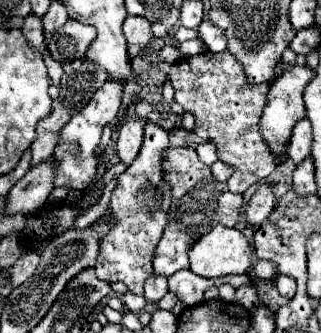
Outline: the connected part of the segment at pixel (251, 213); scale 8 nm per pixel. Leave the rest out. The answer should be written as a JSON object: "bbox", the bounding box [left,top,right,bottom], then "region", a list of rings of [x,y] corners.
{"bbox":[244,185,274,225],"region":[[[268,185],[268,187],[258,189],[250,197],[246,211],[244,211],[244,219],[250,225],[258,225],[258,223],[266,221],[266,217],[272,213],[272,209],[274,209],[274,189],[272,189],[272,185]]]}

